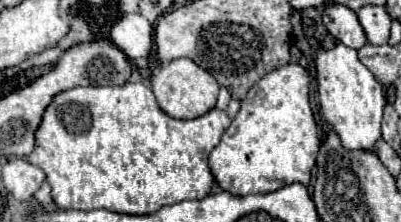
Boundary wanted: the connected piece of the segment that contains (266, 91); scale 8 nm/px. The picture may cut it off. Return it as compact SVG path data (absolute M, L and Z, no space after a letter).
M289 63L285 67L273 69L241 101L241 109L233 119L231 127L223 133L221 143L209 155L209 167L215 181L233 195L249 193L269 193L291 183L309 185L311 171L315 167L315 157L319 151L319 131L309 105L309 85L311 75L299 63Z

